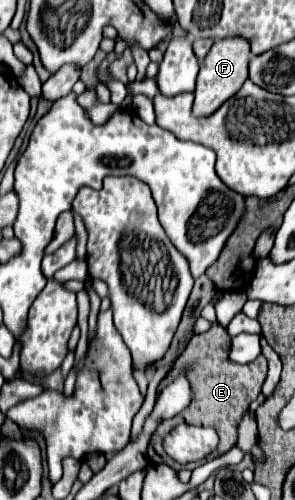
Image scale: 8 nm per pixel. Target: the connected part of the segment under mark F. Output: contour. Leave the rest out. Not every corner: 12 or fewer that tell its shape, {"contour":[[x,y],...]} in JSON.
{"contour":[[214,41],[200,63],[194,115],[206,117],[248,79],[250,43]]}

